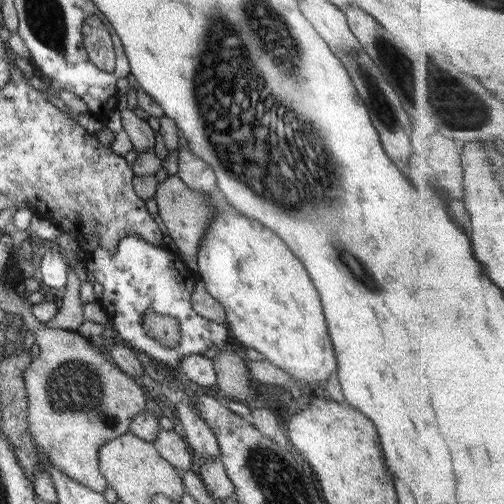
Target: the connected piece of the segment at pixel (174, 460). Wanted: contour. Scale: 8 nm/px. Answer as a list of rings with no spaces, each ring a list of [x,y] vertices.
[[[160,428],[154,442],[155,449],[161,457],[169,462],[179,472],[190,470],[192,455],[187,442],[174,431],[166,431]]]

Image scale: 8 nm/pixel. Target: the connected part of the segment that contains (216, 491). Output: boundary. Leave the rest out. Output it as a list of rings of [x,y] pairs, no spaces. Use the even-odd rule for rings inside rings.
[[[220,458],[204,459],[201,462],[200,478],[206,490],[217,501],[220,502],[230,497],[234,492],[233,482],[228,478],[226,469]]]

